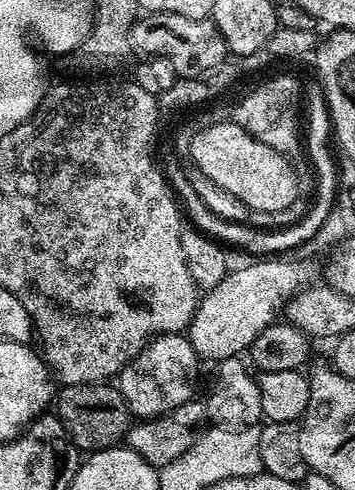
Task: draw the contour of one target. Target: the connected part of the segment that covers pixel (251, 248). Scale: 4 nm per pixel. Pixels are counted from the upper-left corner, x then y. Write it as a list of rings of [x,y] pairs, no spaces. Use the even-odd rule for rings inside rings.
[[[315,76],[302,79],[302,99],[303,99],[303,145],[306,149],[306,154],[313,166],[315,189],[313,196],[315,202],[308,210],[307,214],[300,220],[299,223],[287,227],[285,230],[259,230],[253,226],[249,226],[244,221],[225,220],[221,215],[215,214],[204,200],[199,198],[193,186],[191,186],[186,175],[183,174],[179,166],[179,161],[176,155],[170,154],[161,164],[163,172],[166,176],[166,181],[169,183],[173,192],[181,201],[184,213],[189,218],[200,233],[206,237],[210,237],[220,243],[233,244],[253,255],[255,258],[265,258],[268,256],[277,256],[283,254],[283,251],[295,248],[303,242],[311,239],[326,222],[327,218],[331,218],[337,197],[337,176],[339,168],[337,160],[334,160],[331,154],[331,135],[332,135],[332,119],[329,116],[328,102],[325,101],[325,91],[321,86],[320,79]]]

